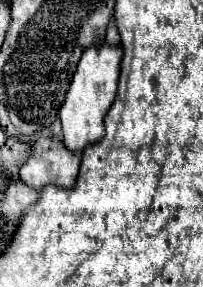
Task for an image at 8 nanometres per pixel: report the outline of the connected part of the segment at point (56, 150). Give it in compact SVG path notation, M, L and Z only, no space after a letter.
M40 136L32 146L28 162L20 168L20 180L38 192L46 184L72 188L78 178L78 168L80 154L66 150L60 138Z

